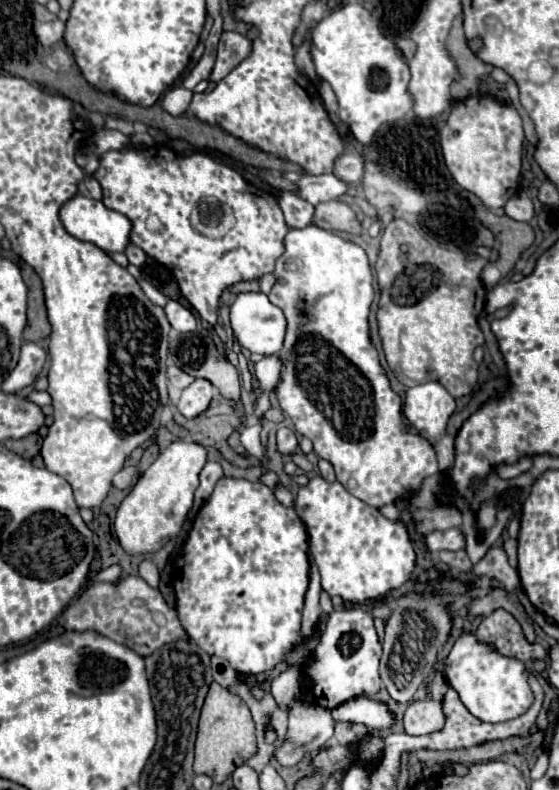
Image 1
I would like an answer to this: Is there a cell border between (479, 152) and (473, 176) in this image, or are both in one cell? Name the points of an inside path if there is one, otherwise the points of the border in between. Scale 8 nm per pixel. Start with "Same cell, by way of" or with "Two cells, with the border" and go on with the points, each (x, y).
Same cell, by way of (472, 165)

